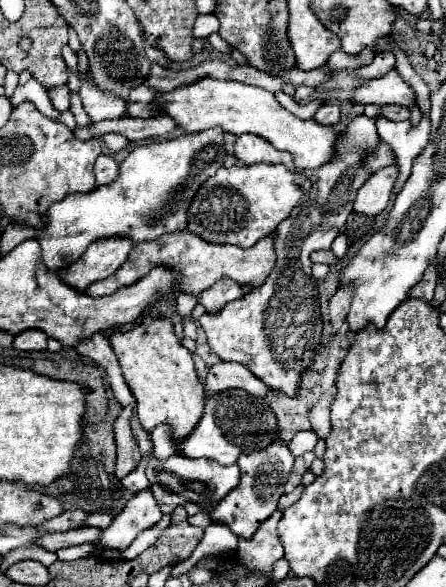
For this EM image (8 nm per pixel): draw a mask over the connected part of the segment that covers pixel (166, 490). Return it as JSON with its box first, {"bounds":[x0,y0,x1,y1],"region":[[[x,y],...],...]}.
{"bounds":[131,417,239,515],"region":[[[133,417],[131,421],[133,433],[139,441],[139,449],[143,457],[149,457],[149,481],[151,481],[151,493],[159,503],[161,513],[169,515],[173,513],[173,509],[177,505],[183,505],[187,515],[195,515],[195,513],[209,513],[231,489],[237,487],[239,483],[239,467],[237,465],[219,465],[217,461],[209,461],[209,459],[189,459],[183,455],[171,455],[167,461],[159,461],[153,455],[153,443],[149,433],[145,433],[145,429],[141,429],[137,417]]]}

